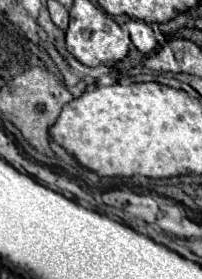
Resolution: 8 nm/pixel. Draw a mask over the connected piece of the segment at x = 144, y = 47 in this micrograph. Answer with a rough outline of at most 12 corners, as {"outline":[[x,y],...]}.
{"outline":[[128,20],[132,44],[150,54],[156,48],[154,32],[142,20]]}

